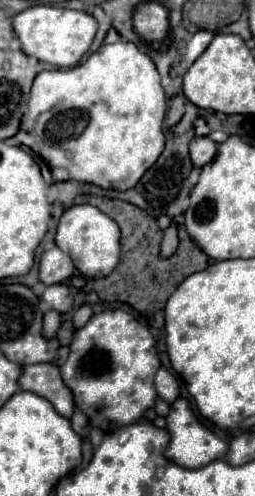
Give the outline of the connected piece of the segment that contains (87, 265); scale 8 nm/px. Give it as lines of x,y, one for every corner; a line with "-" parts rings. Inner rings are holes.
76,204
68,208
58,222
56,246
62,252
70,254
74,266
86,278
102,278
102,276
108,276
120,260
120,228
110,216
106,216
96,206

